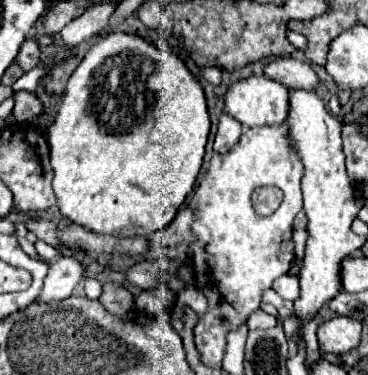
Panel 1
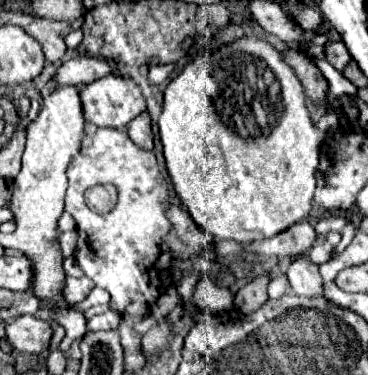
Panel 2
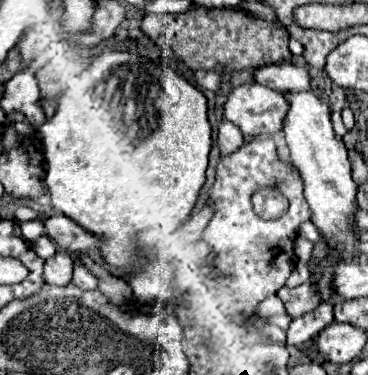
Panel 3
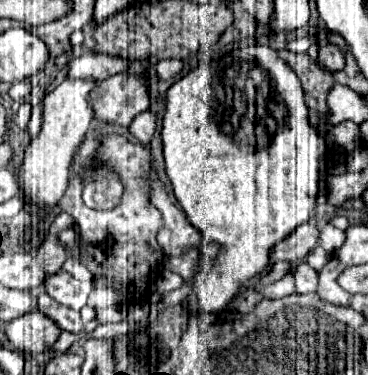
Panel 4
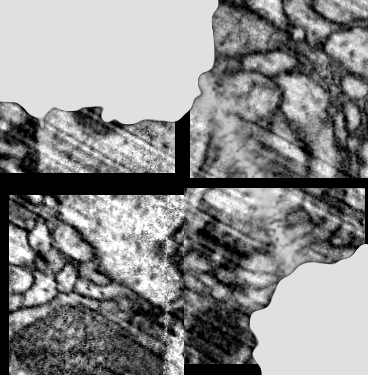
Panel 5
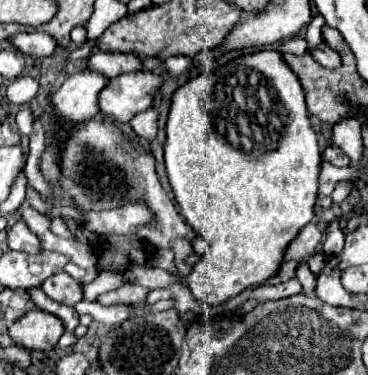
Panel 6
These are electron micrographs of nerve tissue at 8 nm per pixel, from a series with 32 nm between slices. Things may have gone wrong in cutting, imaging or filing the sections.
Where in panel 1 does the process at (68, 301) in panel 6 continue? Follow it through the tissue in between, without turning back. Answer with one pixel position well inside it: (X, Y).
(286, 287)

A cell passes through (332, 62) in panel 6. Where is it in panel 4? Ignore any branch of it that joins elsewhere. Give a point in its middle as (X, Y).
(332, 56)

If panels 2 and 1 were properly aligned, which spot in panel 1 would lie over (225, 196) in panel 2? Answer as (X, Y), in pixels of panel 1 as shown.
(142, 196)

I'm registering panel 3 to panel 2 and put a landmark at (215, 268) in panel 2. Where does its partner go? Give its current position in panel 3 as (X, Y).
(151, 258)

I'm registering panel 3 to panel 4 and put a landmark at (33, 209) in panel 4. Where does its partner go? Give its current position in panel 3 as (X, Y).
(338, 218)

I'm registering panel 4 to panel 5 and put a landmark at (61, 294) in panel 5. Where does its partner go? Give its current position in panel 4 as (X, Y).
(311, 294)

